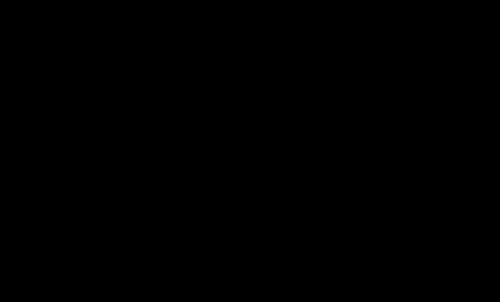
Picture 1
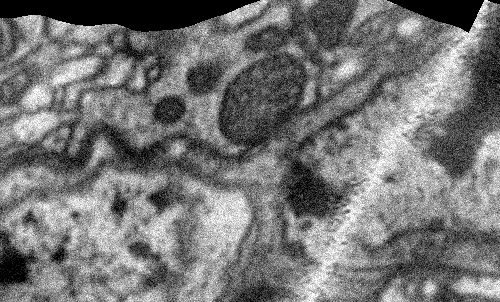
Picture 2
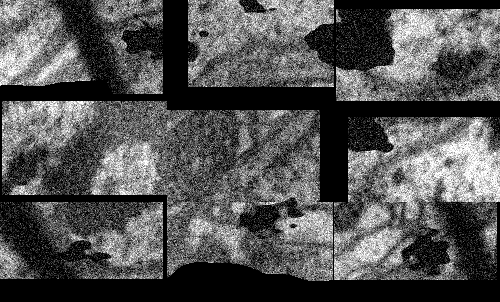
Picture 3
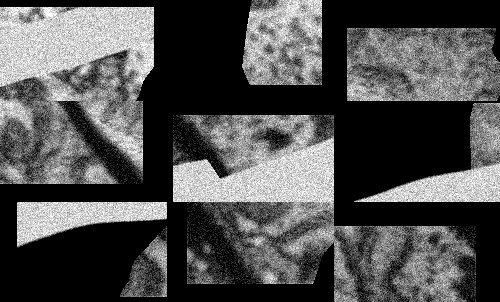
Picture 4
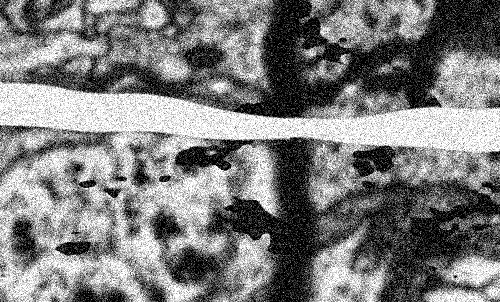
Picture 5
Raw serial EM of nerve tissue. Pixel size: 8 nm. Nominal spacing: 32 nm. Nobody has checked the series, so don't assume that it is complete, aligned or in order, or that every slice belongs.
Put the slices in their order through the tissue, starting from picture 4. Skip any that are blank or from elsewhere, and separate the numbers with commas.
4, 5, 2, 3

